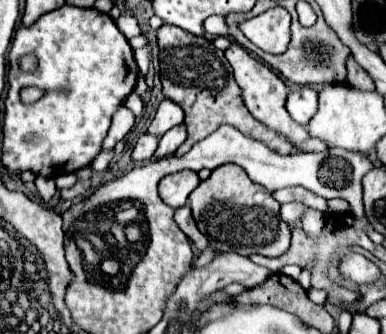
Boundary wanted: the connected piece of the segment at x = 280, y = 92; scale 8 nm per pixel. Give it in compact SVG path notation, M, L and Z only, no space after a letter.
M233 43L233 45L225 51L225 55L227 55L227 59L229 59L229 63L231 63L233 71L235 71L235 81L237 81L237 85L239 85L241 91L243 91L245 107L249 109L249 113L251 113L255 119L259 119L263 125L267 125L269 129L277 131L277 133L283 135L285 139L289 139L299 151L325 151L325 149L327 149L325 143L321 143L319 139L311 137L303 125L295 123L295 121L289 117L289 113L287 113L287 109L285 109L285 99L287 99L287 93L289 93L289 91L287 91L287 85L285 85L267 65L263 65L263 63L257 61L257 59L253 59L253 57L251 57L241 45L237 45L237 43Z

